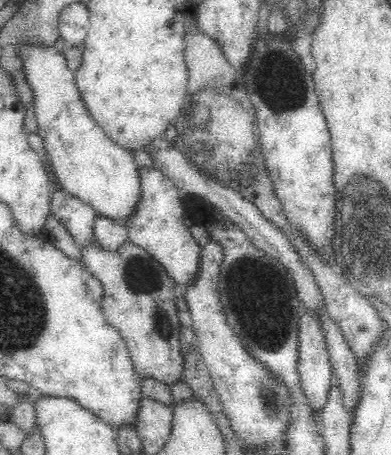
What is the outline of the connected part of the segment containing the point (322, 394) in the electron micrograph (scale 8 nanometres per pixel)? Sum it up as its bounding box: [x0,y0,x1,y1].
[297,311,333,433]

